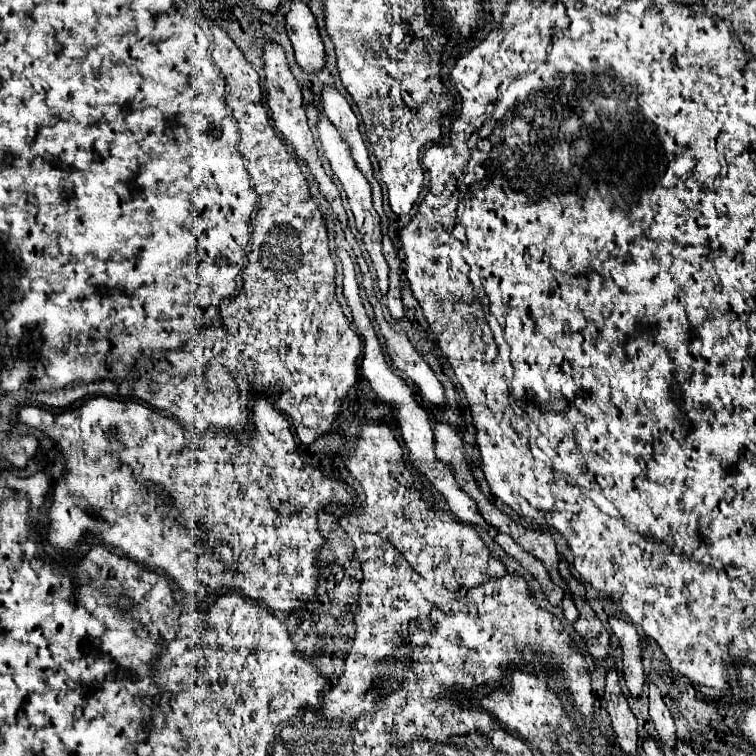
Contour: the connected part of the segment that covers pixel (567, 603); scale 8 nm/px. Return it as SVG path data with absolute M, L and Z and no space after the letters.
M567 592L565 594L565 598L563 598L563 616L565 616L565 620L569 622L569 624L573 624L575 620L577 620L577 608L575 608L575 604L573 604L573 598L571 598L571 594Z

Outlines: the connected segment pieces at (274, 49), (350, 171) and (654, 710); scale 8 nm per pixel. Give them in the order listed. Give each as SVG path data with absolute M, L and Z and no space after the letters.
M267 42L267 44L265 44L263 62L265 62L265 64L263 64L263 70L265 70L265 90L267 90L269 108L271 108L271 112L273 112L273 126L275 126L277 132L281 132L283 138L289 142L289 146L291 146L293 152L295 152L295 156L309 166L313 178L315 178L317 184L319 184L321 194L323 194L325 200L331 204L333 212L337 214L337 218L339 218L339 222L341 222L341 226L343 226L343 232L345 232L347 242L349 242L353 248L357 248L355 236L353 236L353 234L349 232L349 228L347 228L347 214L345 214L345 208L343 208L343 204L341 204L339 190L337 190L337 186L333 184L331 176L327 176L327 172L325 172L325 168L323 168L323 164L321 164L321 160L319 160L313 134L311 134L311 130L309 130L309 126L307 126L305 108L303 108L303 98L301 98L301 88L299 88L295 76L293 76L291 70L289 70L289 64L287 64L287 58L285 58L283 48L277 46L277 44L273 44L273 42Z
M319 112L319 124L317 124L317 130L319 130L319 140L321 140L321 146L323 146L323 152L325 156L329 158L329 164L331 164L331 170L333 174L339 178L345 194L347 194L347 200L349 200L349 208L355 216L355 228L357 232L363 236L363 242L367 238L367 252L369 252L369 258L375 266L375 272L377 272L377 286L379 286L379 292L385 296L387 288L389 288L389 266L381 254L381 248L379 248L379 216L371 204L371 186L369 182L365 180L365 176L359 172L359 168L355 166L353 158L351 158L351 152L349 152L349 146L341 140L339 136L339 130L327 120L327 116L323 112Z
M651 682L649 684L649 714L651 720L655 722L655 728L659 732L659 740L663 744L667 744L669 748L675 748L675 724L673 718L669 714L669 708L665 706L663 698L661 698L661 690Z

